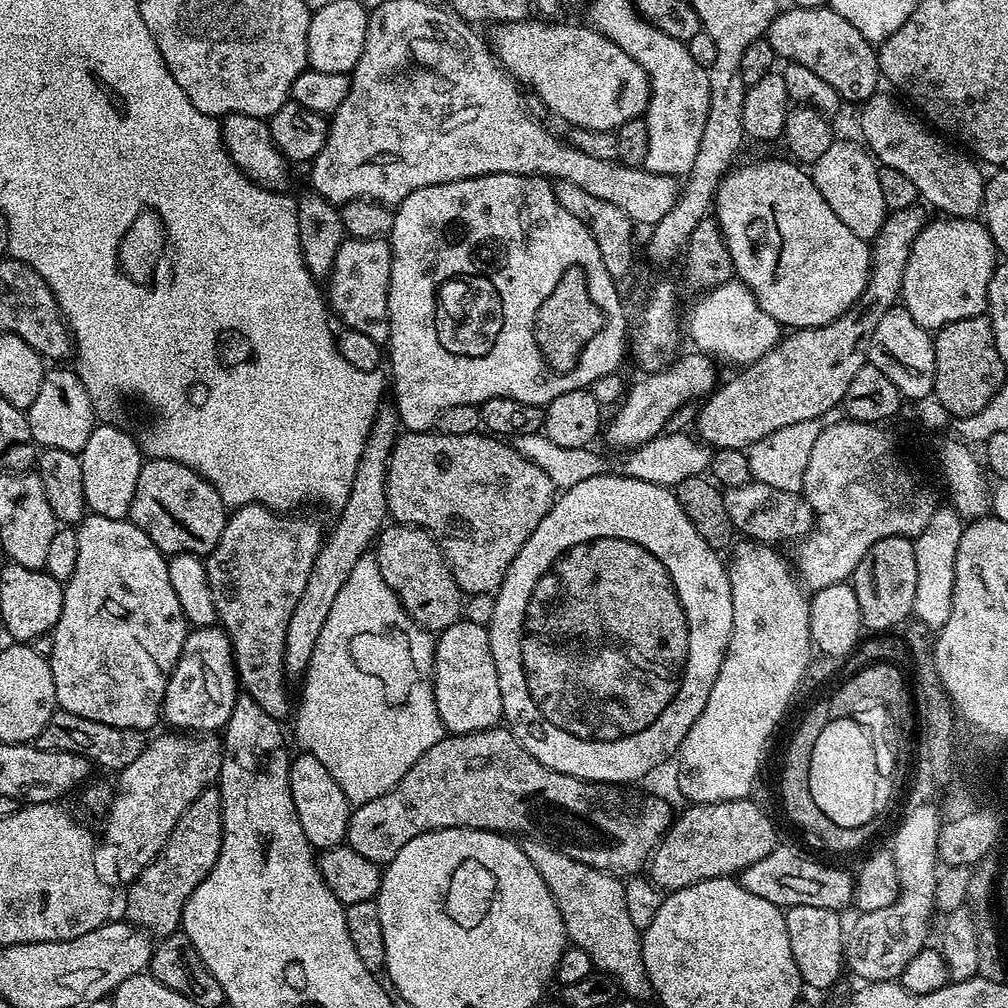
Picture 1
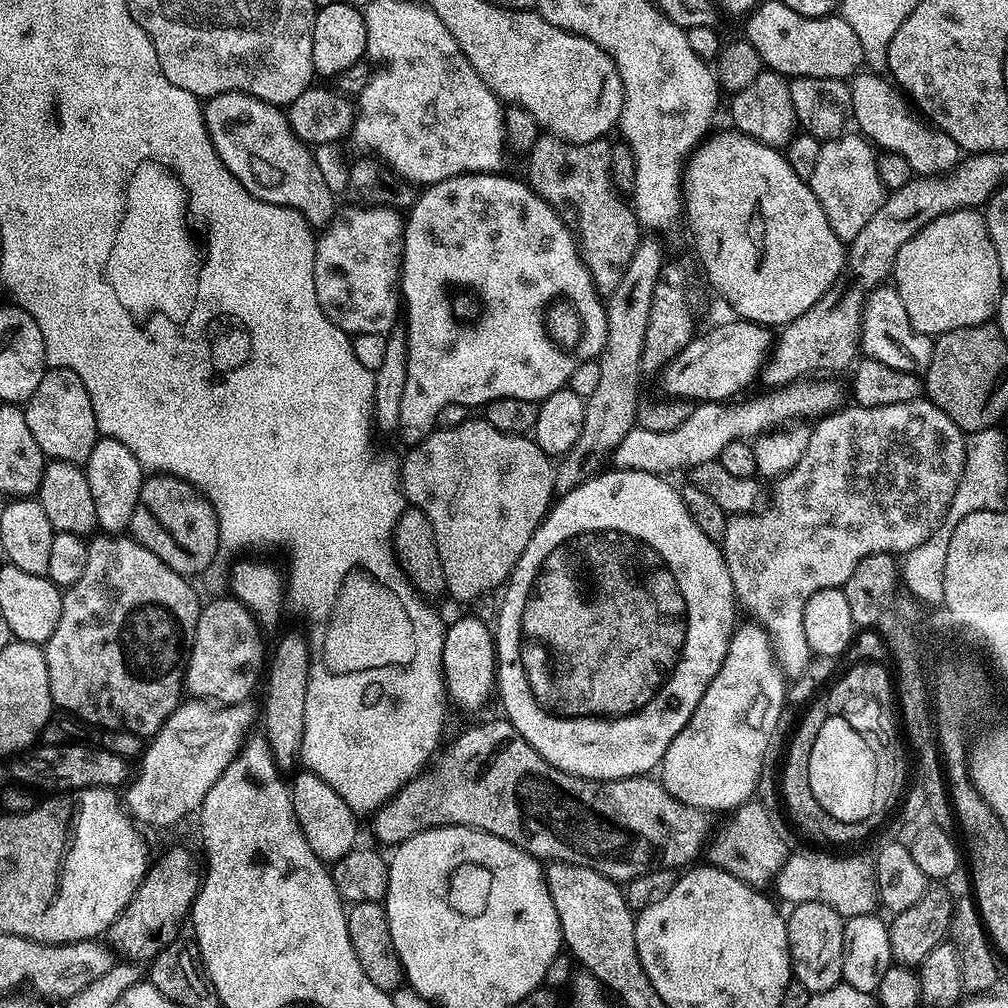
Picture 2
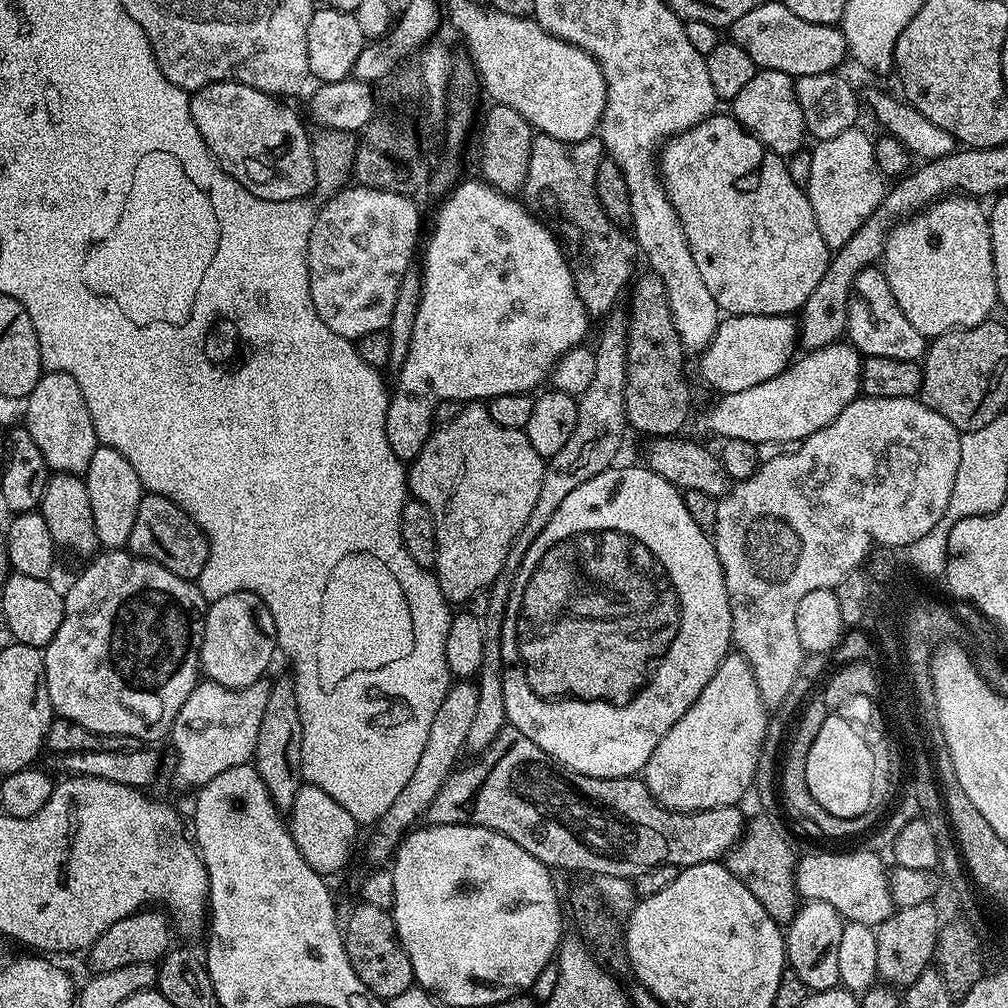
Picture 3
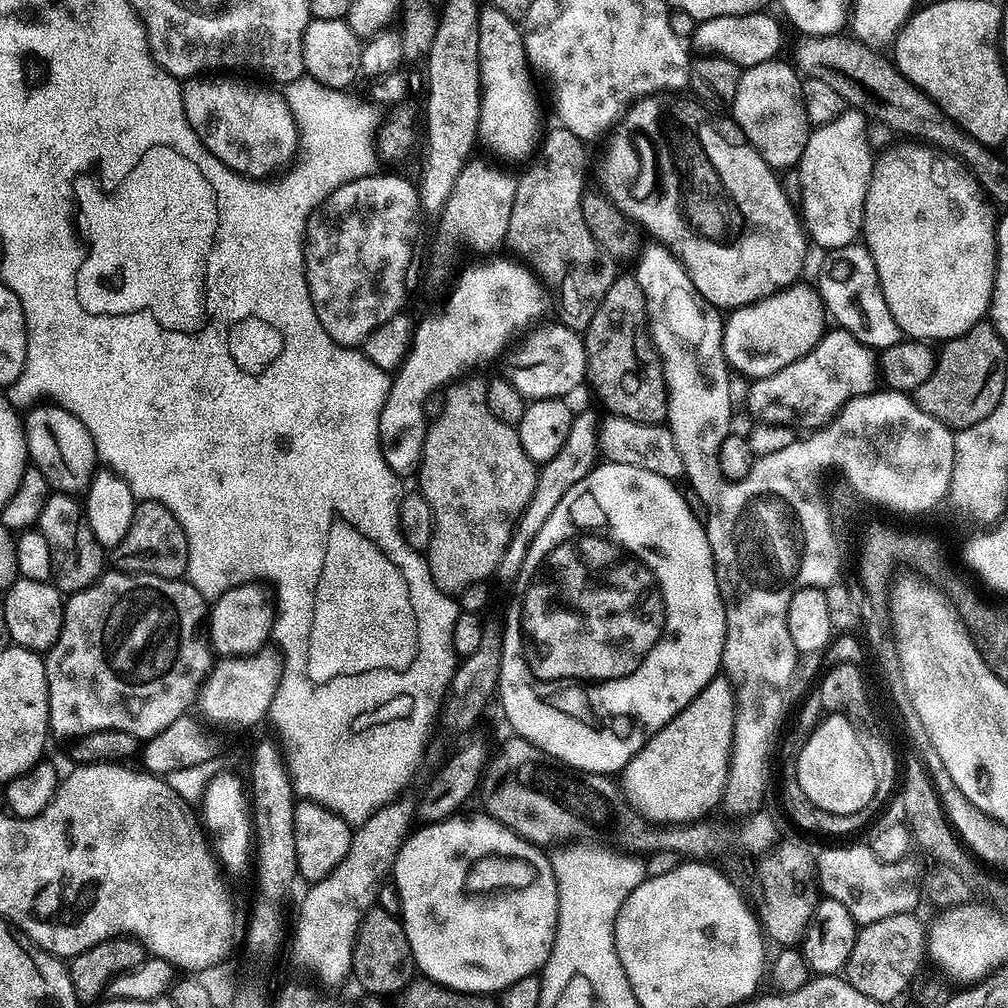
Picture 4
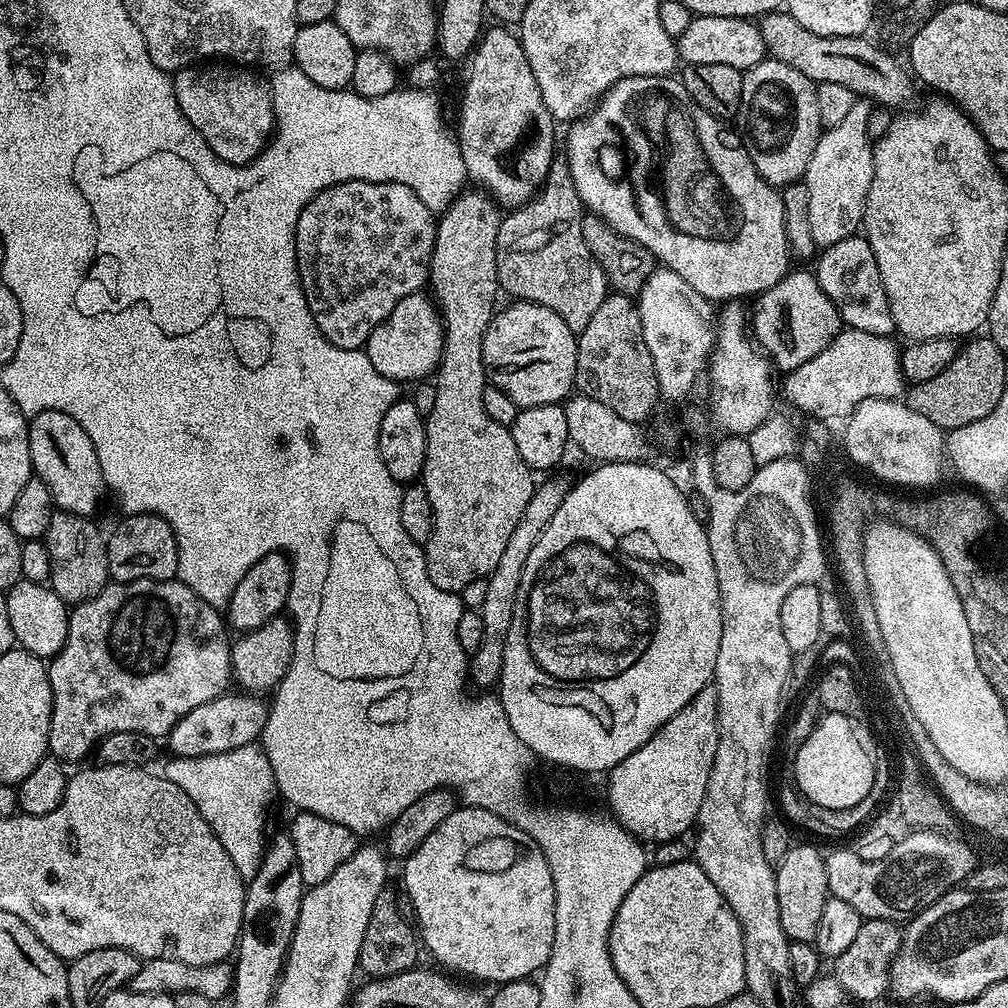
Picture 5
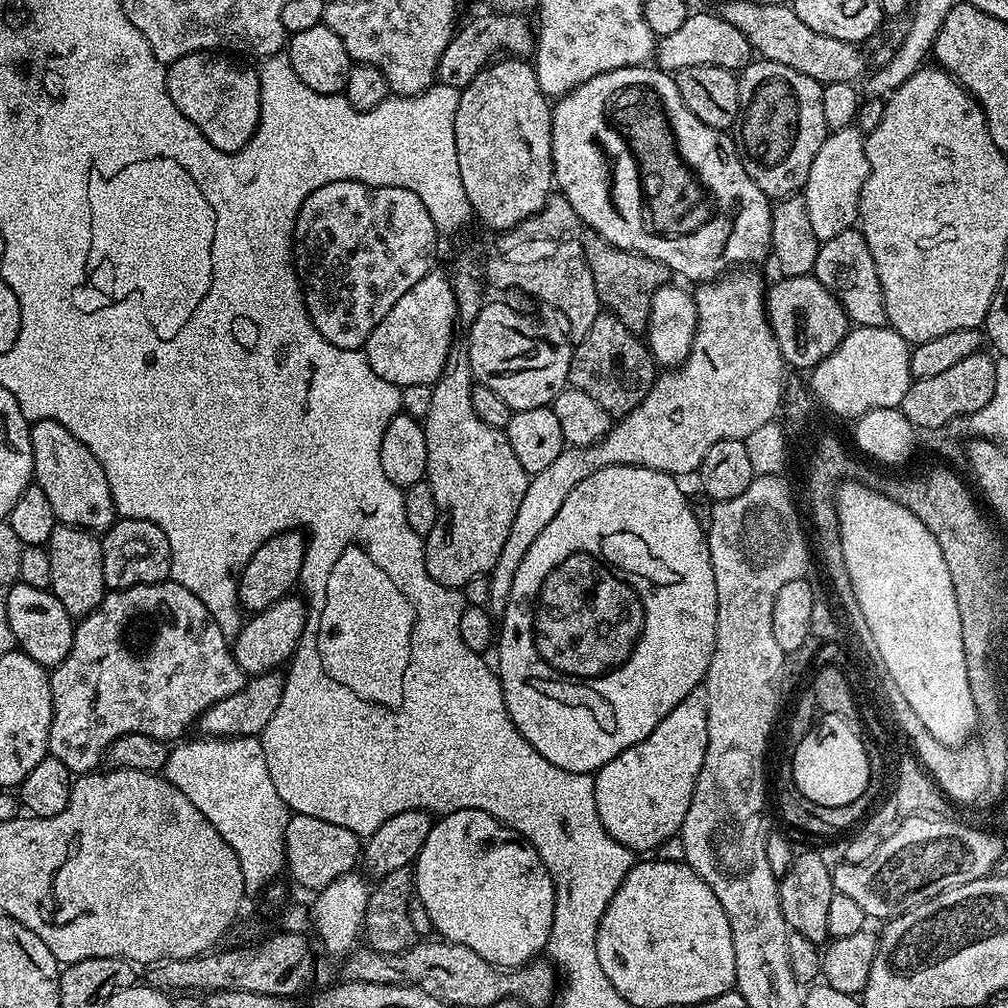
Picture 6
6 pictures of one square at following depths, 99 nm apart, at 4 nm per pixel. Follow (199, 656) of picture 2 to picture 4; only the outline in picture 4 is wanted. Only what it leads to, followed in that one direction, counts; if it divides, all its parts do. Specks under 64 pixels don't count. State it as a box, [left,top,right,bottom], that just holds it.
[206,583,277,658]

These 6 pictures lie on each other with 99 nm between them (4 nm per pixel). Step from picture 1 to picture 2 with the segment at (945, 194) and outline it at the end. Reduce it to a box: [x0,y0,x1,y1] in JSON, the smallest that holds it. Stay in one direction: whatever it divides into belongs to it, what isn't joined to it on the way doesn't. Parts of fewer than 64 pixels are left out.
[850,70,962,177]

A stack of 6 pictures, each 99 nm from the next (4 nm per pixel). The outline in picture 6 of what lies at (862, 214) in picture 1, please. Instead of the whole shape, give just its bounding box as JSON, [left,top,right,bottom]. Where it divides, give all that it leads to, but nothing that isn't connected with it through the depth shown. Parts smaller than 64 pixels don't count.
[802,128,868,242]

